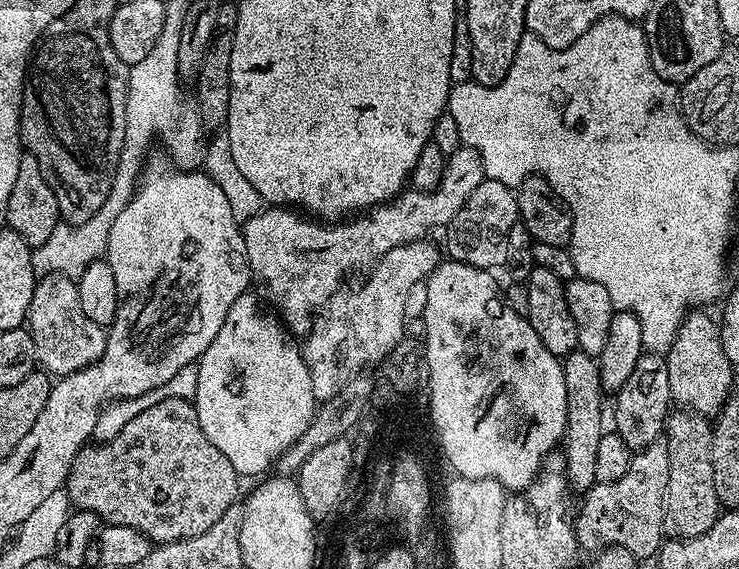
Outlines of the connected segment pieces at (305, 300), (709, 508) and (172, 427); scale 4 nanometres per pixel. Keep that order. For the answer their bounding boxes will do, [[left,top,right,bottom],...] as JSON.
[[242,146,486,334],[664,410,722,538],[66,398,241,545]]

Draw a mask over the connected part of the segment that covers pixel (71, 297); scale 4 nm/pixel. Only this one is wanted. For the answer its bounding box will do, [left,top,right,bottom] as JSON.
[26,272,106,378]

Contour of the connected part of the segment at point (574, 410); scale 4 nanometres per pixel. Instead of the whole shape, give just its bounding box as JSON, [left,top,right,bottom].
[560,351,606,494]

